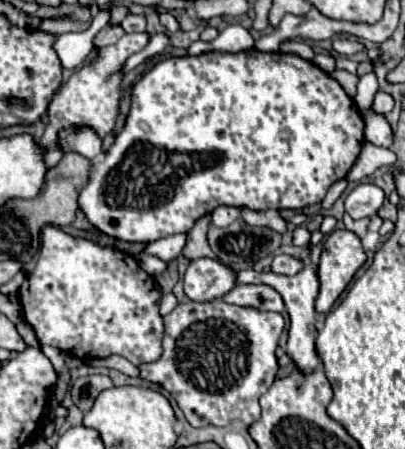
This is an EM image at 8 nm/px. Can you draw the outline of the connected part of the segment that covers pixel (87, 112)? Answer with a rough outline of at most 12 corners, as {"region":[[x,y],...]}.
{"region":[[124,34],[94,52],[50,102],[38,140],[46,168],[62,128],[114,130],[122,66],[150,42]]}

